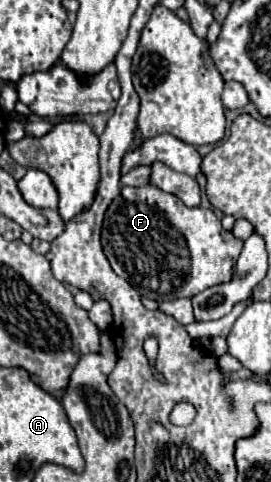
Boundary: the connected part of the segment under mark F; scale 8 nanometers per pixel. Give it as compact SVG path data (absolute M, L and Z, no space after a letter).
M145 184L141 188L121 188L121 194L109 204L105 212L101 244L115 274L125 278L141 296L157 302L193 298L205 288L229 282L235 274L235 262L243 248L243 242L221 226L213 210L207 210L203 206L187 208L177 196L167 194L151 184Z

